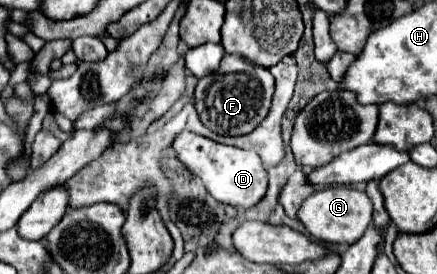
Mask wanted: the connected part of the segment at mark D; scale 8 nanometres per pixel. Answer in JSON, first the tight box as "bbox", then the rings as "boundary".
{"bbox":[174,131,268,209],"boundary":[[[184,131],[174,141],[174,151],[178,159],[202,179],[204,187],[210,191],[210,195],[224,205],[232,205],[236,209],[252,209],[258,205],[268,189],[268,173],[260,161],[260,157],[250,149],[238,149],[230,145],[220,145],[216,141],[210,141],[206,137],[194,135],[190,131]]]}

